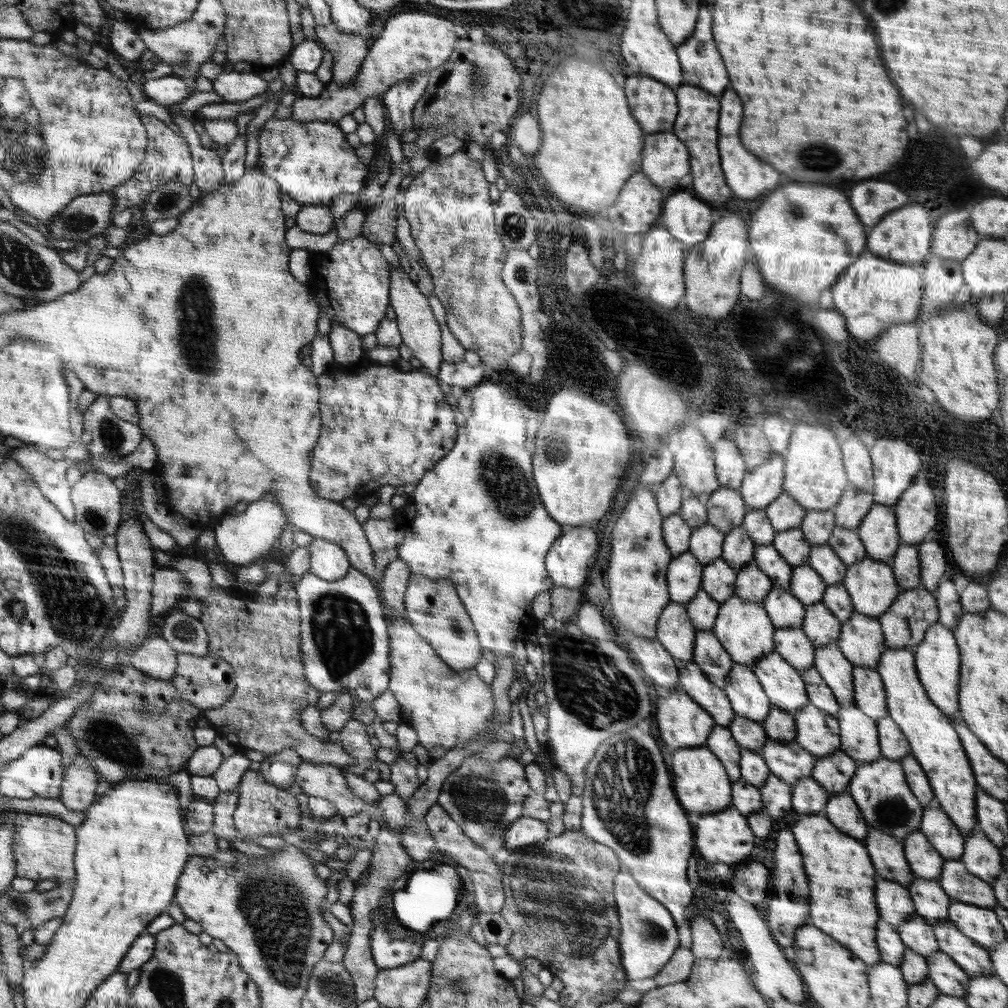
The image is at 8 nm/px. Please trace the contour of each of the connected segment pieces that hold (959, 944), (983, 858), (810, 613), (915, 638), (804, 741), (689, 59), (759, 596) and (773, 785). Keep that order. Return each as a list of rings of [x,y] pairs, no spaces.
[[[948,919],[932,926],[939,951],[950,956],[966,974],[970,977],[994,975],[987,949],[964,936]]]
[[[975,830],[965,839],[965,847],[960,860],[967,871],[980,880],[993,885],[1003,870],[1000,849],[994,846],[980,830]]]
[[[822,602],[805,606],[805,615],[801,629],[812,641],[815,649],[822,645],[837,645],[841,631],[841,622]]]
[[[922,586],[900,591],[892,606],[877,620],[885,638],[884,646],[888,649],[915,650],[922,643],[927,628],[939,620],[936,597]]]
[[[807,702],[794,714],[796,742],[817,758],[841,750],[839,722],[836,717]]]
[[[700,6],[700,16],[694,34],[677,46],[682,69],[682,84],[698,86],[714,96],[720,96],[728,86],[724,62],[712,38],[712,16],[706,6]]]
[[[754,562],[747,563],[737,570],[735,595],[744,602],[760,602],[773,588],[770,577],[766,576]]]
[[[769,774],[765,784],[758,790],[760,790],[760,802],[772,821],[793,811],[792,785],[780,780],[775,774]]]

